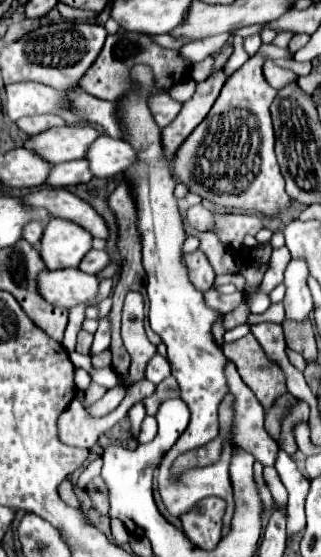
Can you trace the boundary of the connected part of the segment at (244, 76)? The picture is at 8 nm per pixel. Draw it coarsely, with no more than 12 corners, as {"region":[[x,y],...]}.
{"region":[[262,44],[175,155],[191,193],[265,215],[289,207]]}

